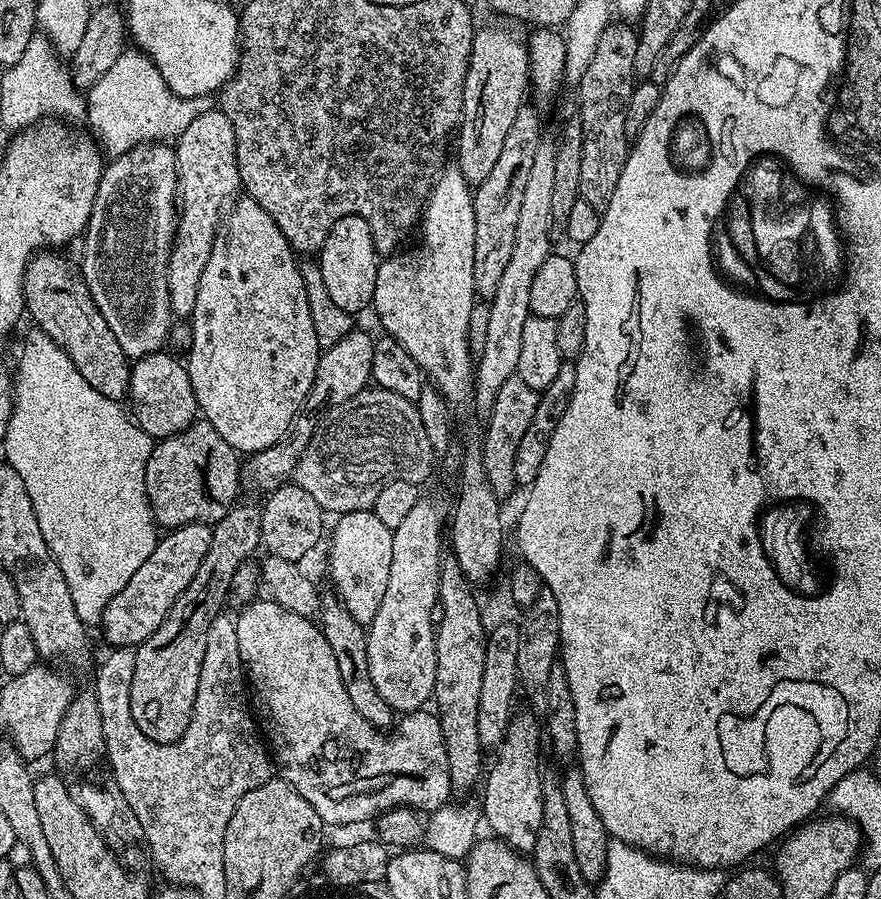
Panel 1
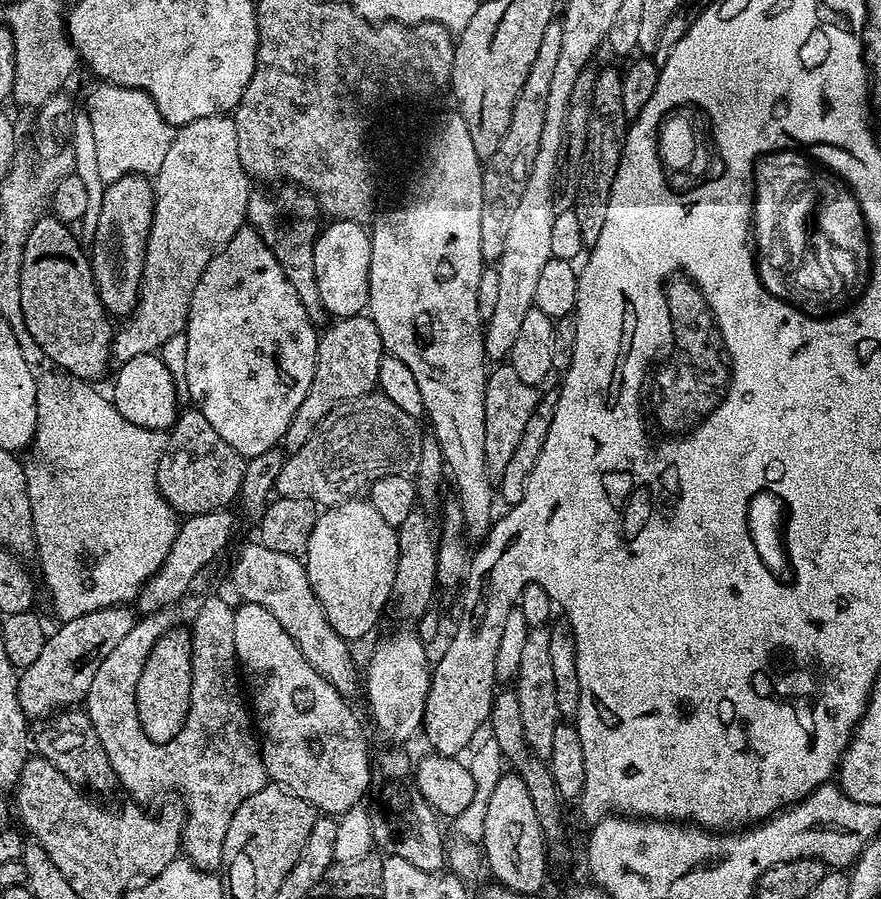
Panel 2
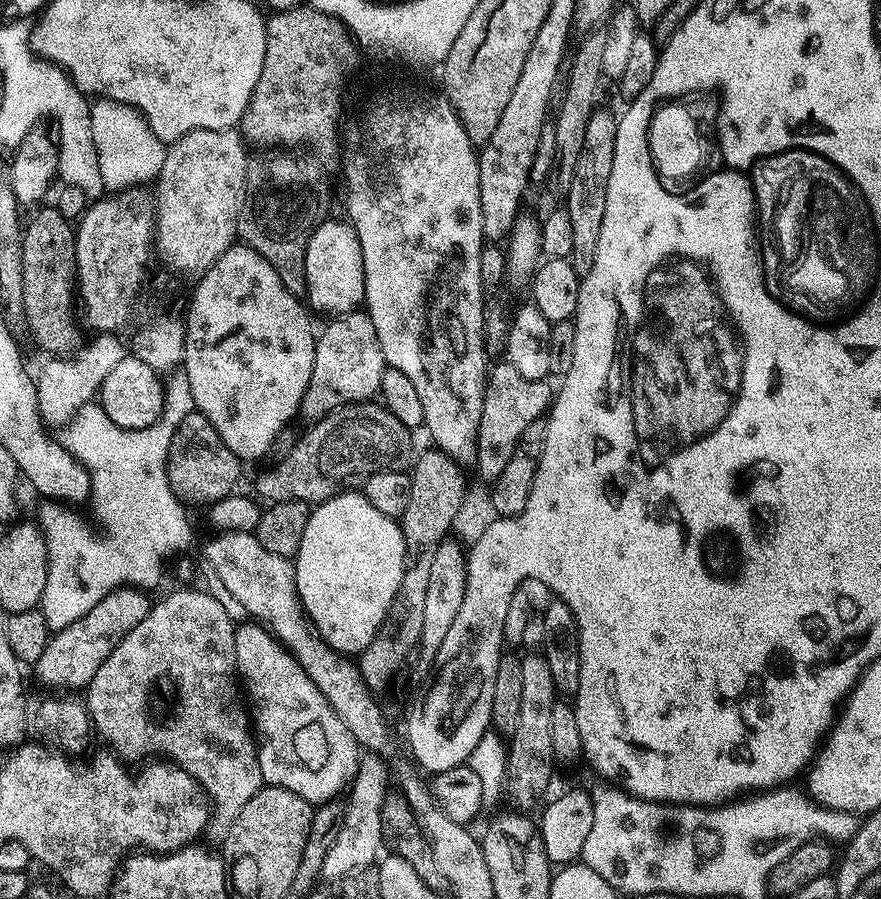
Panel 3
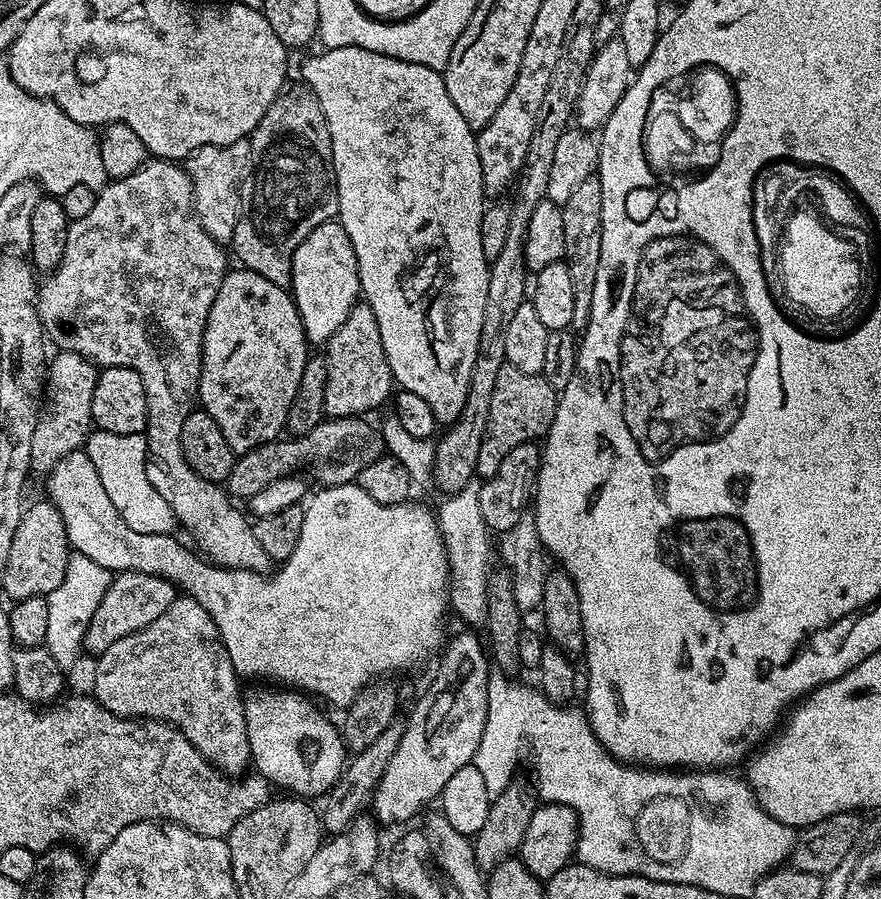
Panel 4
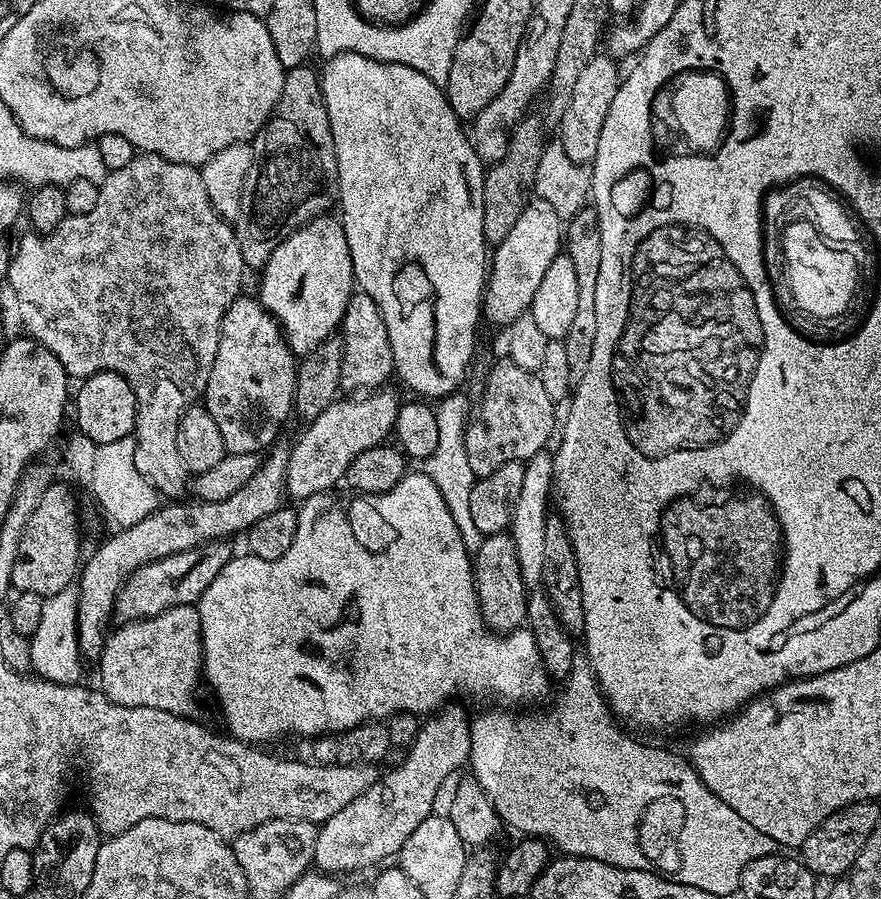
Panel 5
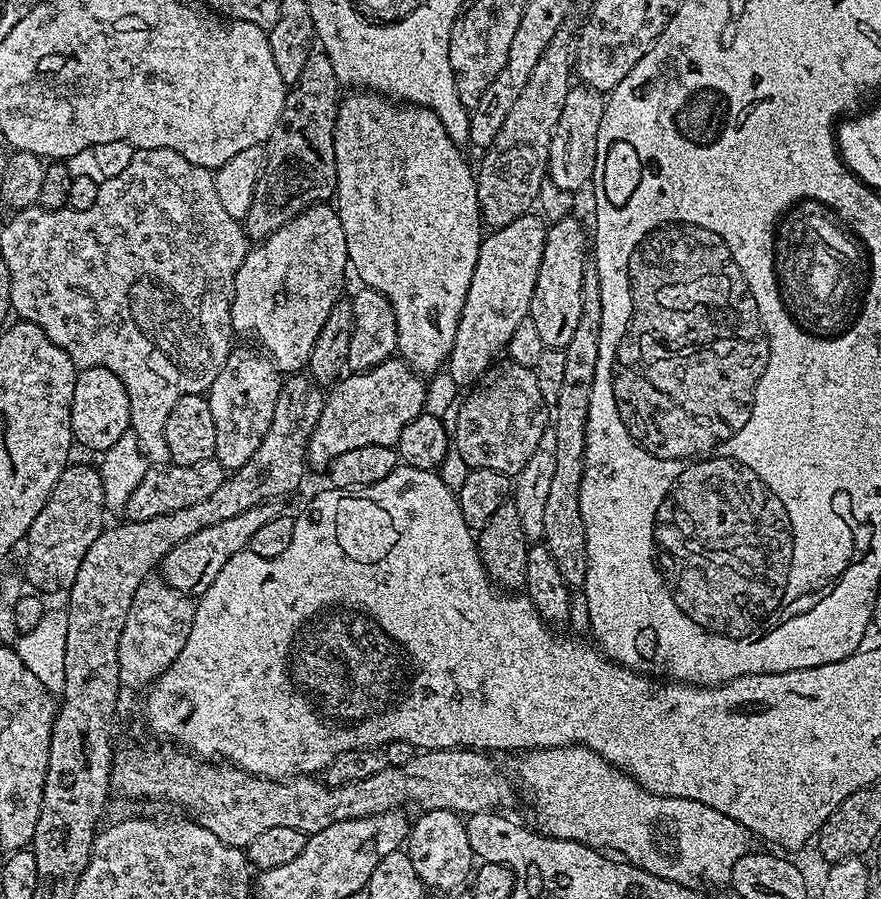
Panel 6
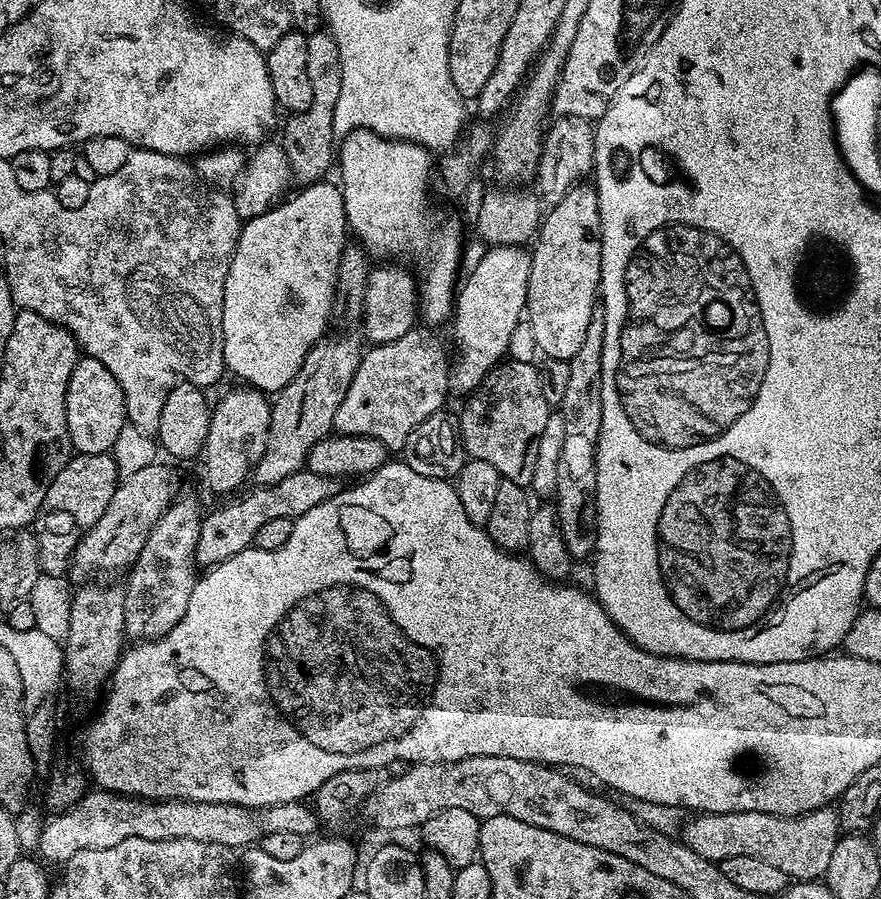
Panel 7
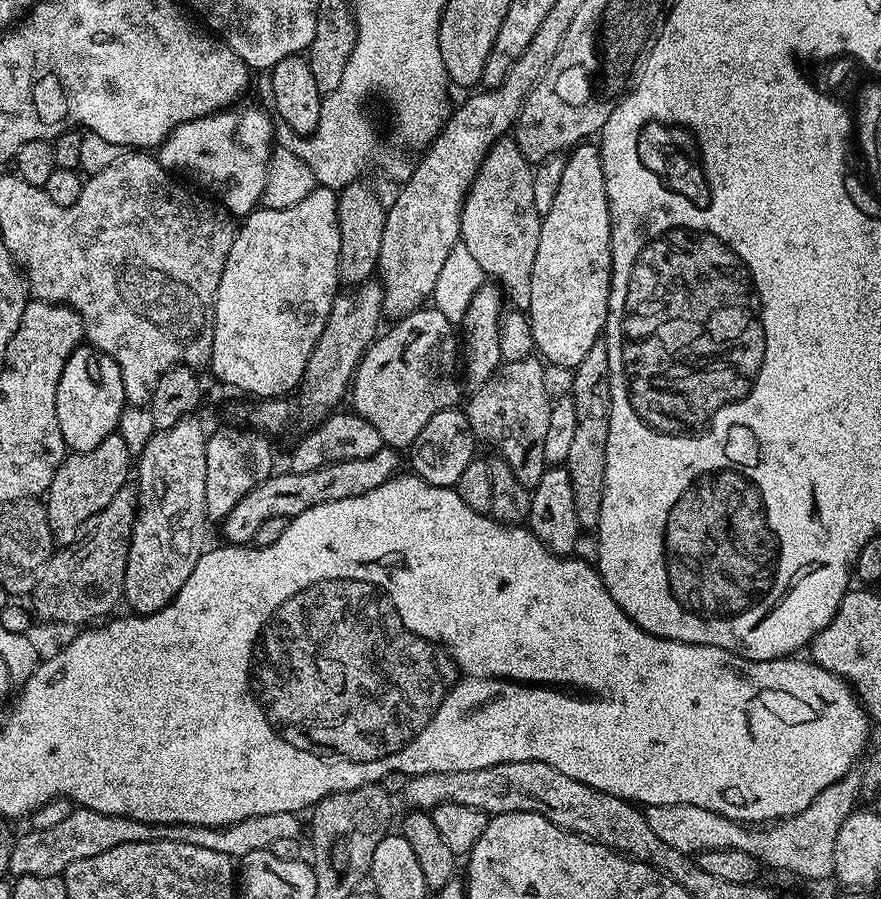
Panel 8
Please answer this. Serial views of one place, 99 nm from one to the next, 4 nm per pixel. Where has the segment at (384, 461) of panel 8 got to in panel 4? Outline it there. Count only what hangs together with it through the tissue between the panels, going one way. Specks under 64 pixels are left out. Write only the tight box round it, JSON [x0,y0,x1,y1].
[82,572,178,657]

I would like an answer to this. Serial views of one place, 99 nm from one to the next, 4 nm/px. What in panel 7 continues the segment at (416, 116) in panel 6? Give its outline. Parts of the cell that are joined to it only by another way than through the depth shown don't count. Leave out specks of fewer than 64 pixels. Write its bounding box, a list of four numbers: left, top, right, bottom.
[338,128,460,325]

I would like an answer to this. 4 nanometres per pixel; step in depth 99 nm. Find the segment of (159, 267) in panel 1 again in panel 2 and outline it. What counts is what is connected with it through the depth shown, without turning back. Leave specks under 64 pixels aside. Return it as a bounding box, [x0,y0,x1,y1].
[90,175,156,317]

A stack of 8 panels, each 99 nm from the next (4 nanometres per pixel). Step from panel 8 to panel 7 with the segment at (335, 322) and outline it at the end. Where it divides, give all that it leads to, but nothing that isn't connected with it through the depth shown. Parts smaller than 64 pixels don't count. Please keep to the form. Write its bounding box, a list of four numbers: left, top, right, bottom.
[251,335,362,485]

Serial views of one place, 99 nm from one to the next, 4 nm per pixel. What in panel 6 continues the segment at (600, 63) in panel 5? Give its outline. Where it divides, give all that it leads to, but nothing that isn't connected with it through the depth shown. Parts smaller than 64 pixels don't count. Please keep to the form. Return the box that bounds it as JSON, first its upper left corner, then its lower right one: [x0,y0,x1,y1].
[548,86,604,194]

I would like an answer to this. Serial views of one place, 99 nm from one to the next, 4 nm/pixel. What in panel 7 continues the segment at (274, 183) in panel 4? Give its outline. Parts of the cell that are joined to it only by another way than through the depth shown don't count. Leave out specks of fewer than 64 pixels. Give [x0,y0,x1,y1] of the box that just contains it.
[282,30,342,186]

